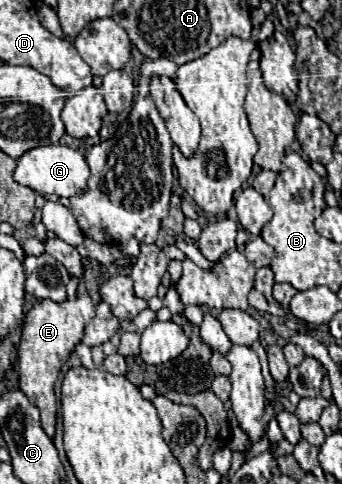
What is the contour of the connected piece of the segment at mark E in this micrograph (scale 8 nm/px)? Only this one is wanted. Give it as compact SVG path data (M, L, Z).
M88 293L78 295L74 301L54 303L54 301L38 301L24 317L24 331L22 341L18 347L18 385L20 391L40 409L42 429L52 439L54 437L54 423L56 423L56 397L54 397L54 383L58 379L60 367L68 361L70 353L80 345L84 337L84 327L92 321L94 303Z

